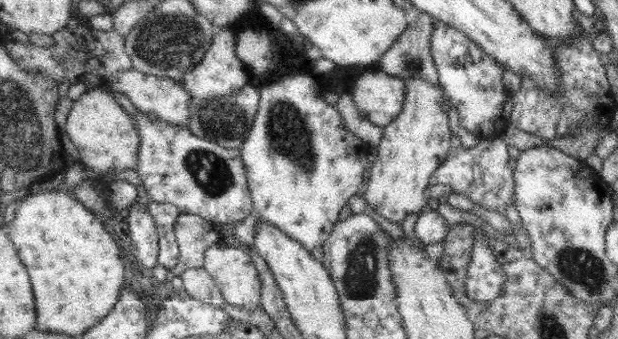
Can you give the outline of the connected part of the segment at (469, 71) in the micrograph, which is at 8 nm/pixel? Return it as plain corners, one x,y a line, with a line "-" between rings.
434,19
430,38
432,59
439,74
439,84
443,94
459,112
462,131
473,134
480,141
499,138
510,125
509,116
513,109
512,95
502,83
502,67
495,63
478,43
452,25

